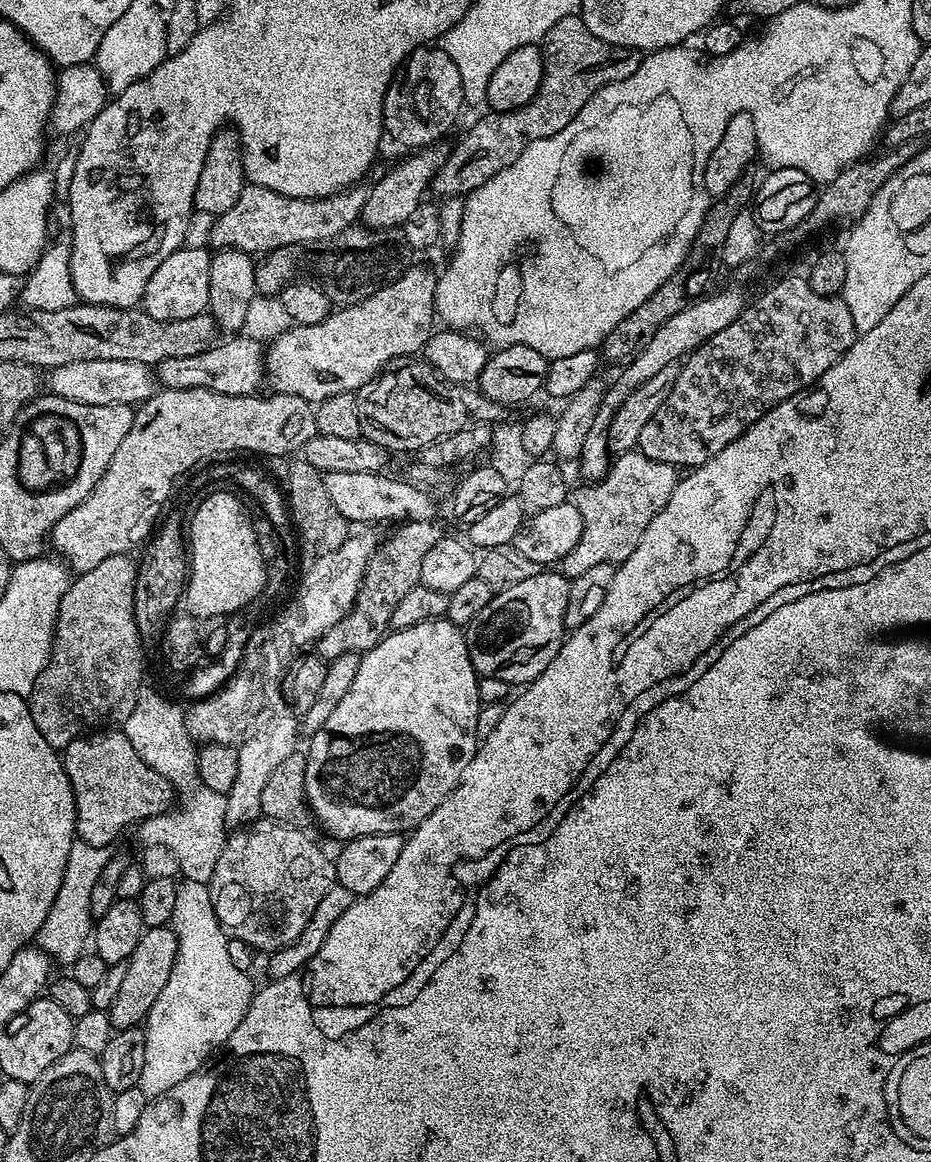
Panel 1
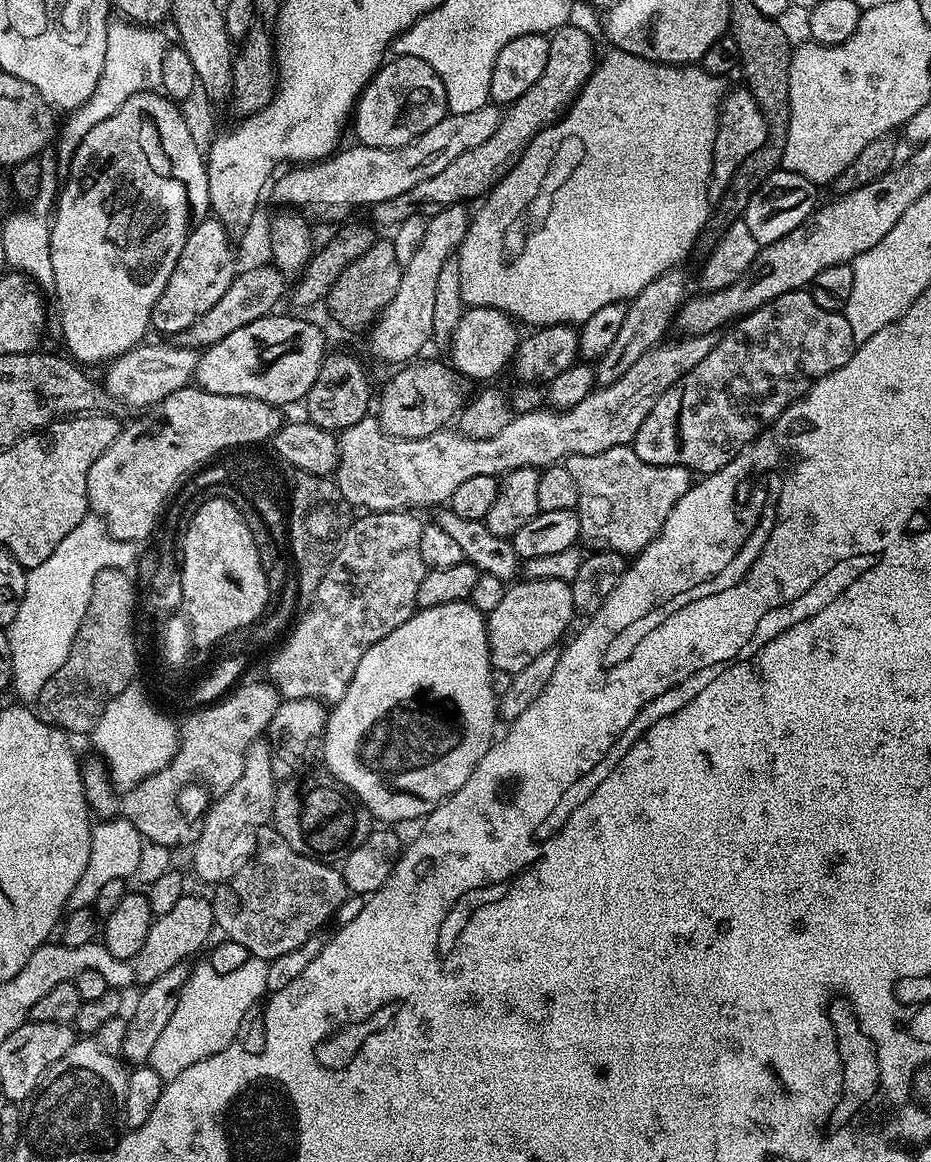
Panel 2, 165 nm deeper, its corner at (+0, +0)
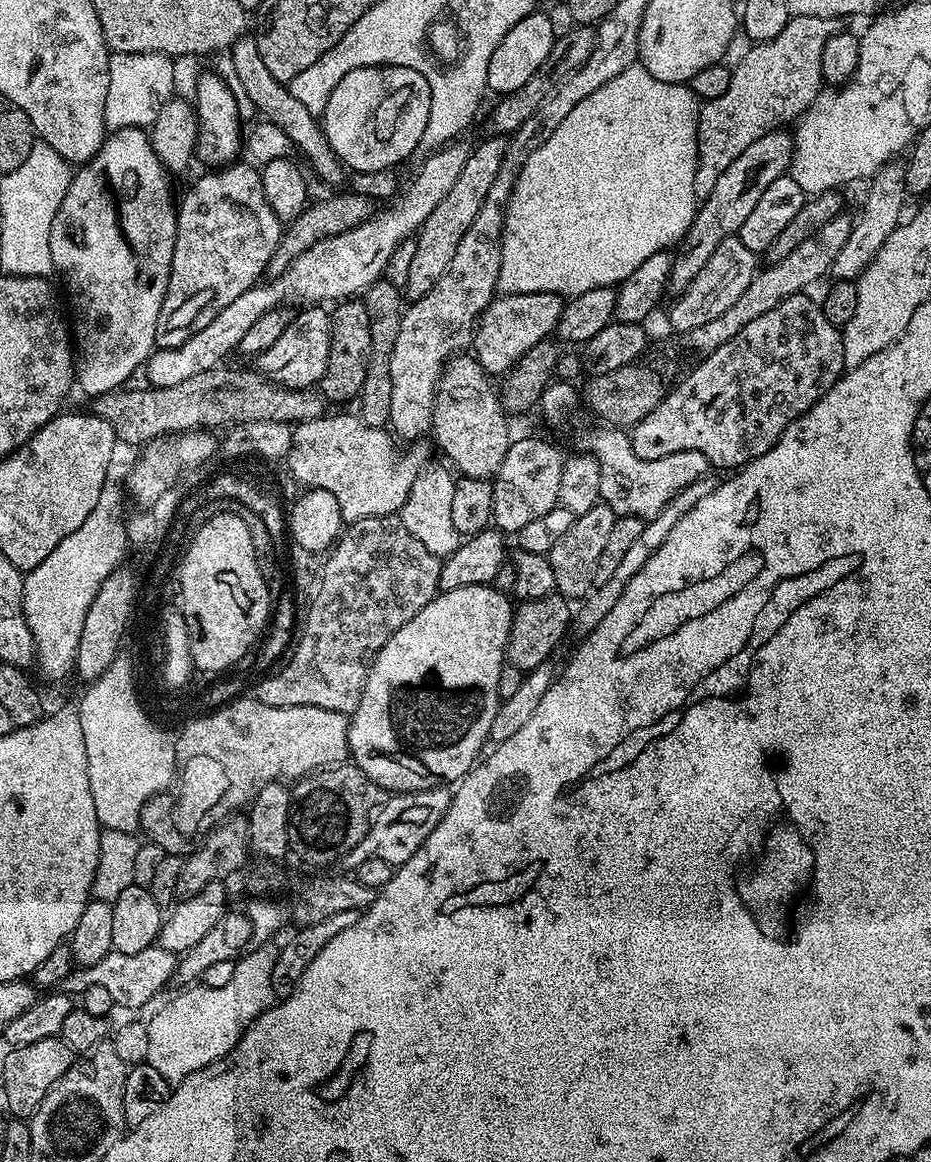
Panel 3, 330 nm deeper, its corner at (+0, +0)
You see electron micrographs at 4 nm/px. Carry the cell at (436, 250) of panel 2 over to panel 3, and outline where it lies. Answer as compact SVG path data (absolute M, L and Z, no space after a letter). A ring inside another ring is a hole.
M495 134L487 137L480 145L473 147L466 158L466 166L462 166L462 174L458 174L458 182L447 191L446 198L434 207L430 216L416 232L414 239L414 263L410 266L410 278L406 278L403 291L409 301L422 298L442 274L446 274L446 266L450 266L450 258L454 258L454 250L458 250L458 242L462 242L462 234L470 230L470 222L474 222L474 214L482 207L486 194L490 190L490 182L494 182L498 168L506 154L508 141Z

